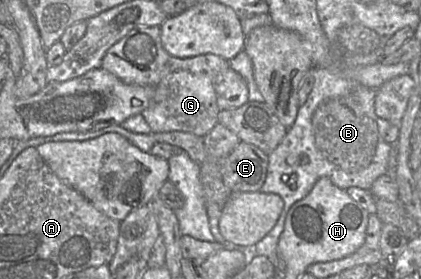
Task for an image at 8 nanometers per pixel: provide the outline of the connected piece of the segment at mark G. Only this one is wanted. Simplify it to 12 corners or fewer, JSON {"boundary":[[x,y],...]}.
{"boundary":[[160,26],[134,29],[101,68],[155,88],[141,113],[151,133],[204,137],[220,112],[215,54],[184,59]]}

